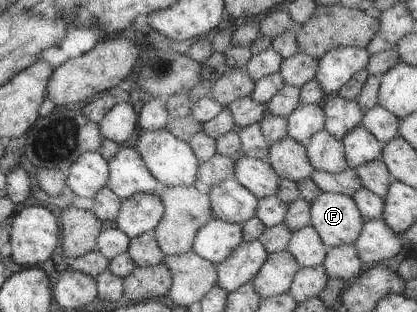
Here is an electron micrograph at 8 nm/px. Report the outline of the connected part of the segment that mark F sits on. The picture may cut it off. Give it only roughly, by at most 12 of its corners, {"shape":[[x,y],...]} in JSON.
{"shape":[[320,191],[309,225],[327,249],[354,242],[352,197]]}

